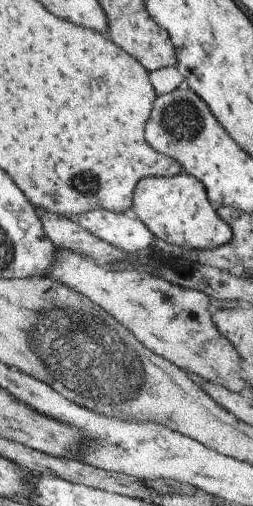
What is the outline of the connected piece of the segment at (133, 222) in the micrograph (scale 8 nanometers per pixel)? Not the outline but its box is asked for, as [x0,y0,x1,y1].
[76,208,154,254]

